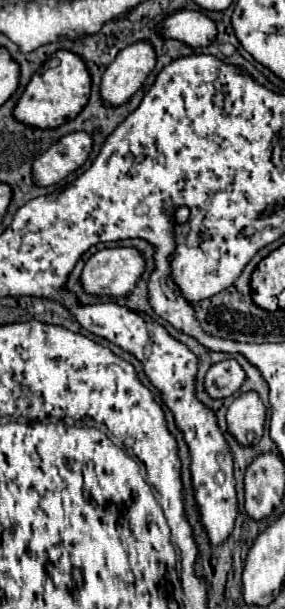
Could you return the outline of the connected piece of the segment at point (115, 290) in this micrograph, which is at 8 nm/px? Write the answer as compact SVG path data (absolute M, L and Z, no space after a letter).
M130 246L96 252L82 270L86 292L98 296L126 296L146 270L144 254Z

